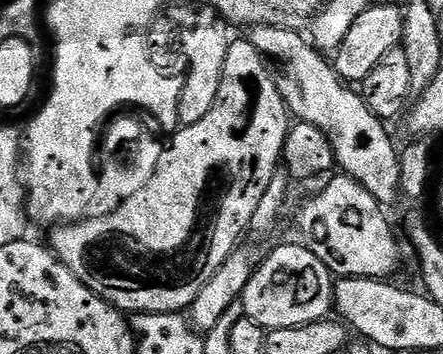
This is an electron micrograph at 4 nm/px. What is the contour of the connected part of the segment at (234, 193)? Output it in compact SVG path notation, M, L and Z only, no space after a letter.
M236 38L229 45L229 53L225 57L221 89L217 93L217 101L213 101L213 109L209 109L209 113L205 113L205 117L201 117L201 121L197 121L197 125L192 127L180 126L176 130L163 152L161 161L155 170L155 175L145 187L140 192L134 193L133 197L129 197L128 200L125 200L108 215L56 226L52 230L55 232L51 235L49 246L59 260L86 287L93 289L93 293L97 293L107 303L113 304L114 307L119 308L124 313L152 315L153 313L169 313L170 311L186 312L192 301L197 297L197 293L201 293L201 289L205 289L205 285L209 285L213 273L217 273L217 269L221 269L221 265L225 265L225 261L240 246L239 238L245 233L248 234L253 221L253 213L261 202L261 197L265 197L265 189L269 189L269 181L273 181L276 171L280 170L283 158L283 142L287 140L288 130L289 112L287 104L284 103L281 93L277 93L277 85L271 79L268 64L263 56L257 53L257 49L253 49L251 42L246 38Z

